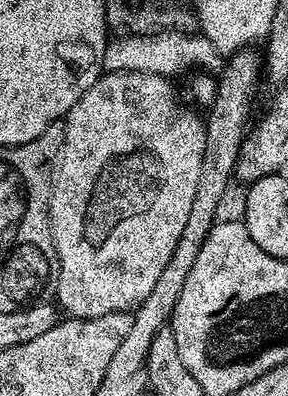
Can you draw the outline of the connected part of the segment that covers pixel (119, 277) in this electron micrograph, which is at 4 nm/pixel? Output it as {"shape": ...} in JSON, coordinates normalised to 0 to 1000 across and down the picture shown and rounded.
{"shape":[[[354,182],[351,197],[299,230],[247,270],[247,280],[219,301],[226,348],[212,374],[212,394],[198,399],[184,442],[184,477],[170,485],[170,581],[184,606],[191,641],[191,740],[194,768],[226,780],[243,803],[340,801],[389,790],[431,790],[503,760],[538,710],[563,692],[580,659],[594,654],[608,619],[635,593],[635,573],[649,566],[663,513],[674,510],[681,472],[691,460],[694,424],[705,419],[712,306],[677,288],[653,285],[615,268],[615,235],[583,192],[556,184],[378,184]]]}

